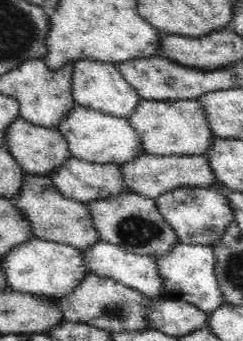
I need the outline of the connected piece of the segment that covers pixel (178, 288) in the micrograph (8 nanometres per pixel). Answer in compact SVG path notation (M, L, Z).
M179 242L169 253L155 256L157 272L162 279L163 287L168 291L169 299L183 300L197 309L212 312L227 304L222 298L221 288L217 285L215 263L212 246L186 244Z

